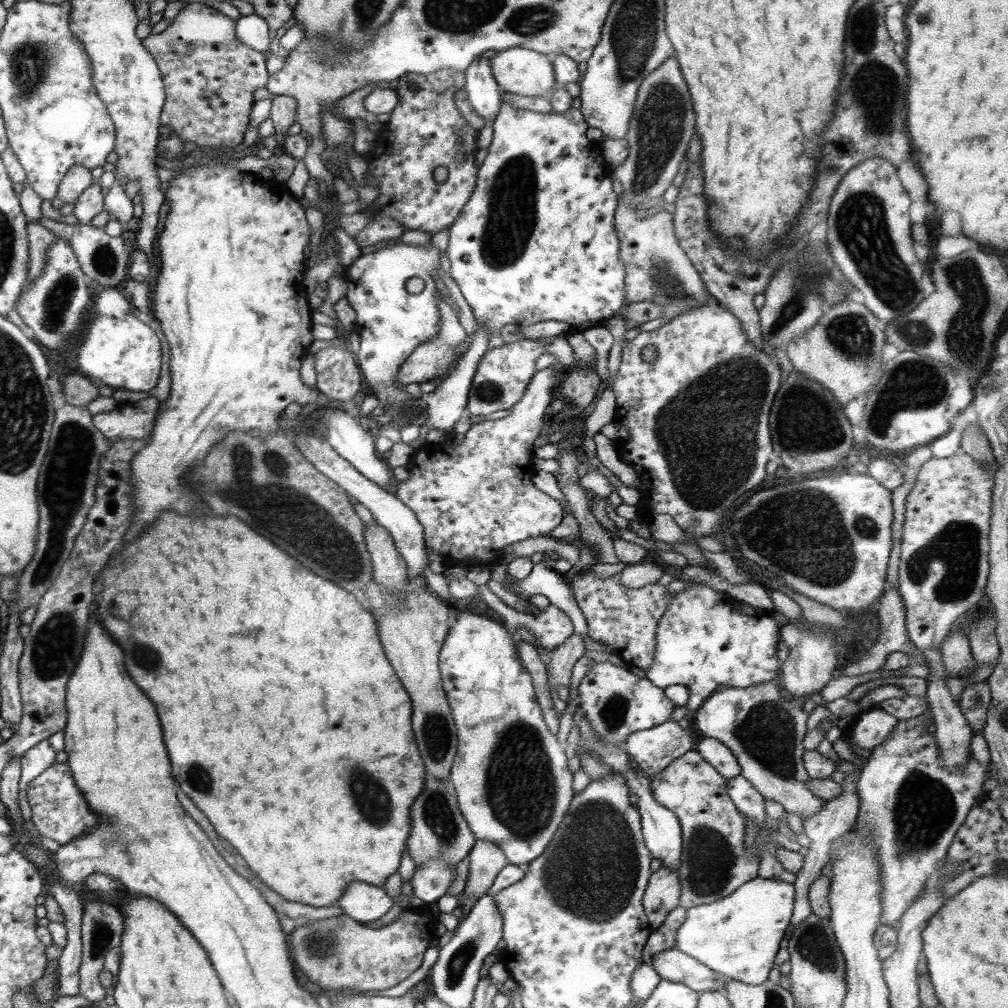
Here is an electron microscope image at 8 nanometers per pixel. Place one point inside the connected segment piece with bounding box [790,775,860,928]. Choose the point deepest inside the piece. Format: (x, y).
(838, 816)

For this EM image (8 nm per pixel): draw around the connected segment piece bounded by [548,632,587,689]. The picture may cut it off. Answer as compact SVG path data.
M572 633L550 656L549 686L568 687L574 663L587 651L582 636Z

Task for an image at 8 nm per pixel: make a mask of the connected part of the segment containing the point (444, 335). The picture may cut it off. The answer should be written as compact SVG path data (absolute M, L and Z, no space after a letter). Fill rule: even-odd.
M438 292L437 300L438 310L440 311L440 334L430 340L430 342L424 342L422 345L418 345L418 348L414 350L413 354L400 366L397 377L399 378L400 385L408 385L411 383L432 382L432 380L442 380L446 376L446 372L450 371L456 364L459 356L454 353L456 346L462 344L466 340L466 332L460 325L458 320L458 312L450 307L440 296Z

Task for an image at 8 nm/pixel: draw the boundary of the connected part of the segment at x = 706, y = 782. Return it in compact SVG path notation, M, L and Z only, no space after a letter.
M696 749L675 758L662 772L651 777L650 786L656 801L674 812L681 823L679 906L689 909L709 905L757 878L760 859L746 849L745 818L728 796L727 780Z

